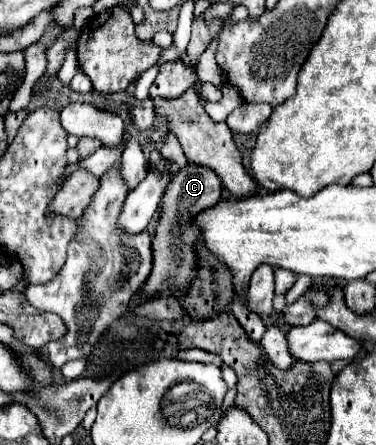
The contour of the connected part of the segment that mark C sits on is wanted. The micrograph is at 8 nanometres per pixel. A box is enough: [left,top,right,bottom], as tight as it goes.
[144,163,222,295]

